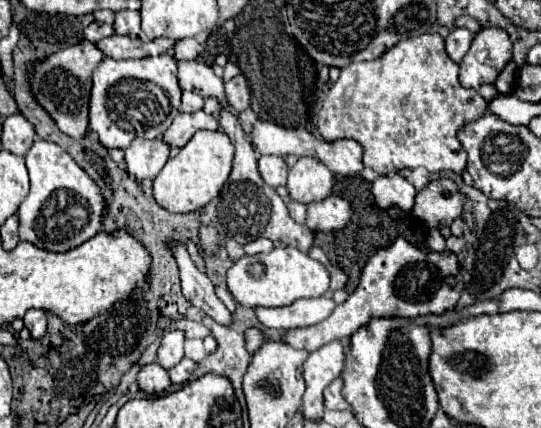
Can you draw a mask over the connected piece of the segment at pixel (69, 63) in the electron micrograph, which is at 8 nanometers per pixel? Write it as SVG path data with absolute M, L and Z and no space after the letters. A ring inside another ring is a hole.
M80 41L66 49L56 51L54 55L46 57L42 63L34 65L32 71L32 93L38 103L52 115L56 125L62 133L80 139L88 127L88 99L92 87L92 73L102 61L104 53L90 41Z

